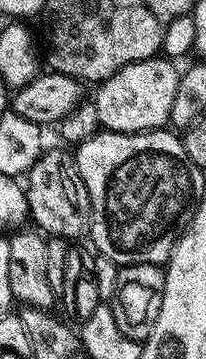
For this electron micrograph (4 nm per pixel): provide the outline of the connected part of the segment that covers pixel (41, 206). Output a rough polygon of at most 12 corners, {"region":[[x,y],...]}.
{"region":[[44,150],[25,176],[34,226],[79,241],[91,202],[63,151]]}

